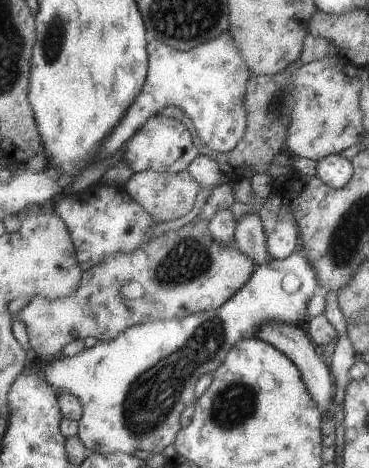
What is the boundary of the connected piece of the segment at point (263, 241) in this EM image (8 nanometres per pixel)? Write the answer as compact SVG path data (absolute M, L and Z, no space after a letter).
M250 212L244 218L237 220L234 239L238 250L250 256L257 265L263 265L274 259L268 248L265 224L259 214Z

